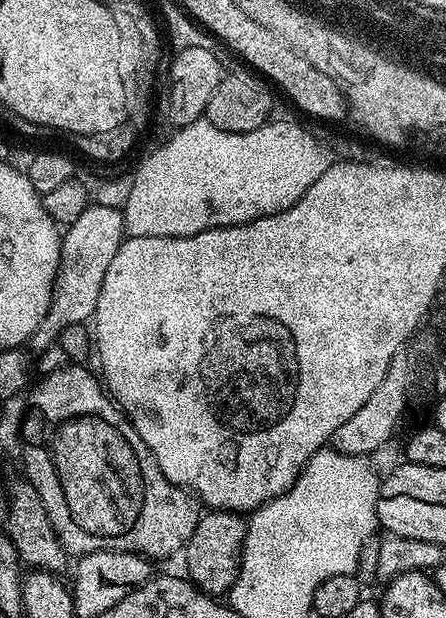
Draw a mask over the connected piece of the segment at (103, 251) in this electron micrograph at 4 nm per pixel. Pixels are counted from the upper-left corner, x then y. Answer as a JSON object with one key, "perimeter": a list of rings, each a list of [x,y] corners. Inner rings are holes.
{"perimeter":[[[91,204],[78,220],[65,229],[61,244],[61,262],[54,280],[53,298],[44,320],[31,336],[28,346],[33,352],[55,347],[65,328],[71,324],[87,323],[99,303],[100,287],[112,259],[124,241],[125,215],[117,208]]]}

